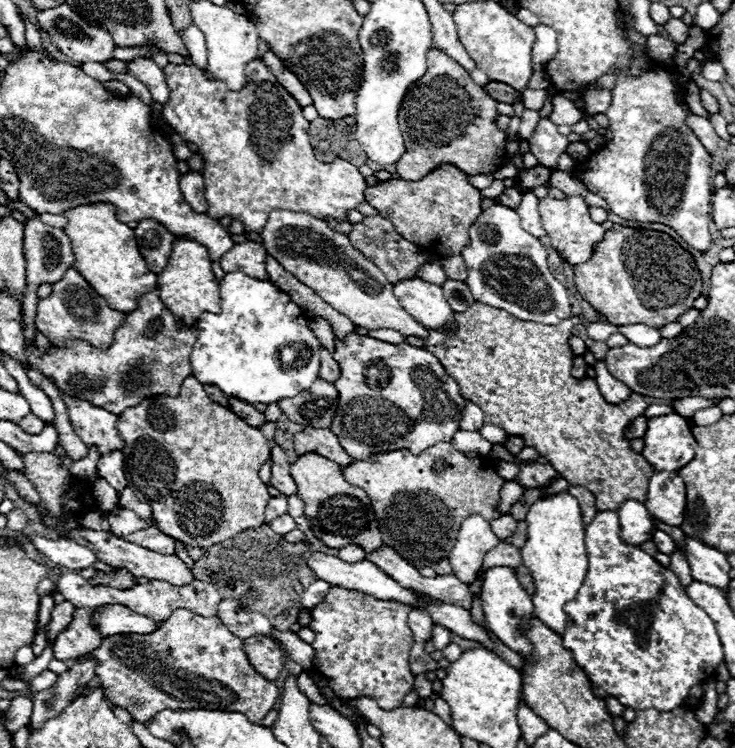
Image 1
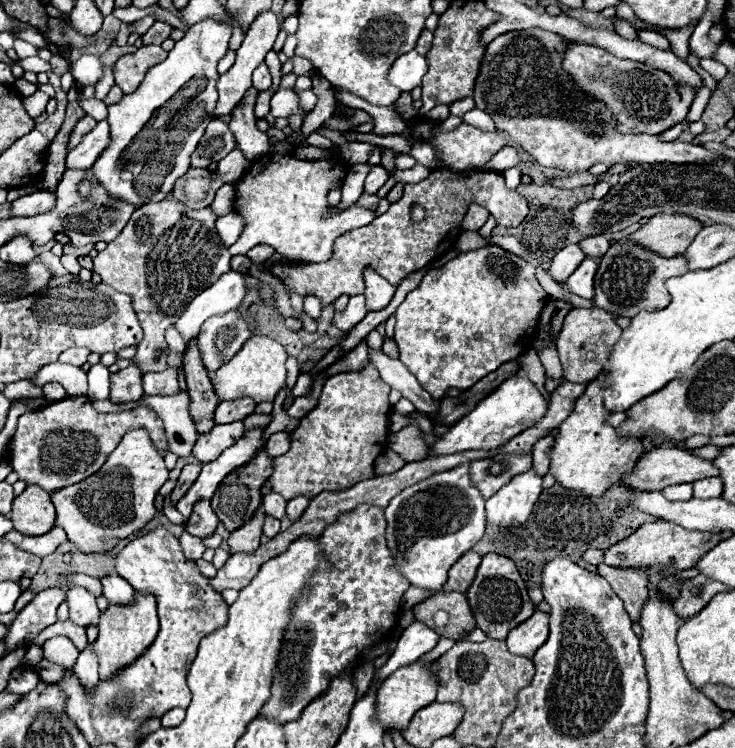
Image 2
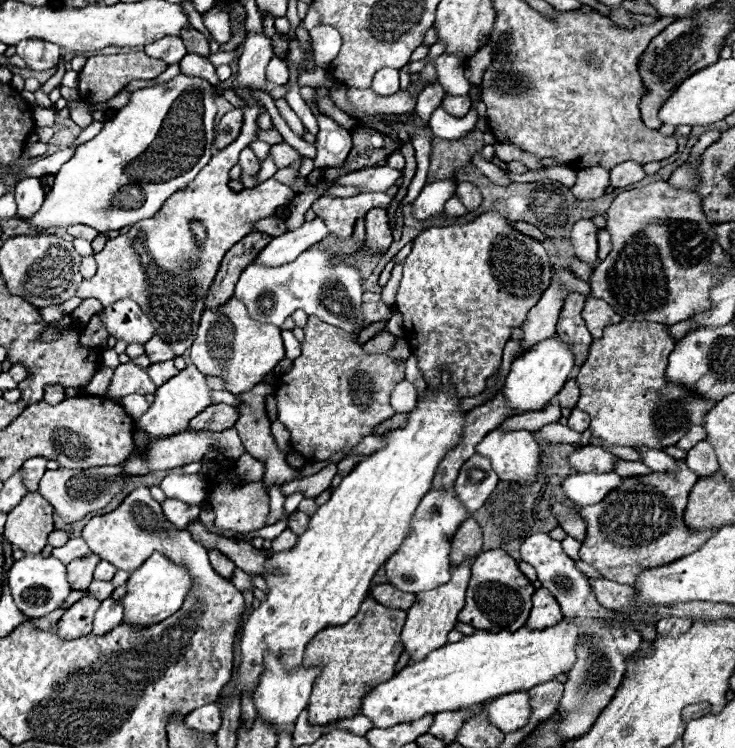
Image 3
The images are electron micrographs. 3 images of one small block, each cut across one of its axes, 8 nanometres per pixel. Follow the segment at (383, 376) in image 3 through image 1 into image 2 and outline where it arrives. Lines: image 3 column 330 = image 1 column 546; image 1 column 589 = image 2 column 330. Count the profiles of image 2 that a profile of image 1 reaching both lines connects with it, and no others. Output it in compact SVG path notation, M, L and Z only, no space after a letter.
M374 364L362 372L342 372L324 384L318 406L304 416L290 434L290 450L276 458L270 476L272 490L286 500L296 496L314 498L324 490L344 490L374 476L374 462L386 450L390 388L378 376Z

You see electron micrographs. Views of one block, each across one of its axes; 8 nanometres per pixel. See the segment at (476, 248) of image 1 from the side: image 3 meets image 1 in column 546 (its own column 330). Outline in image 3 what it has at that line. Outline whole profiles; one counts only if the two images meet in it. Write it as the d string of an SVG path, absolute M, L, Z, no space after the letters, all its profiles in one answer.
M306 250L294 262L282 264L278 268L264 266L248 266L240 280L236 282L234 296L246 304L248 314L256 316L262 324L276 324L292 316L296 310L304 310L308 316L314 314L328 324L336 324L346 332L358 332L368 322L364 322L364 314L360 308L362 300L362 284L360 272L354 266L344 264L342 260L332 260L326 250Z

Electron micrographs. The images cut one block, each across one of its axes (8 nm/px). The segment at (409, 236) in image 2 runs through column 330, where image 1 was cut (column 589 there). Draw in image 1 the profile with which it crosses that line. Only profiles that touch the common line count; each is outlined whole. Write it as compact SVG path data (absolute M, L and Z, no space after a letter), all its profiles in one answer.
M614 224L614 228L604 232L602 242L594 244L592 258L574 266L574 284L578 292L594 310L602 312L610 324L648 324L652 328L662 328L664 324L674 322L692 308L694 300L702 294L704 282L696 260L688 250L670 236L660 238L660 244L664 244L662 252L654 254L652 248L652 256L646 256L646 264L642 264L642 254L636 252L636 244L632 244L632 228Z

